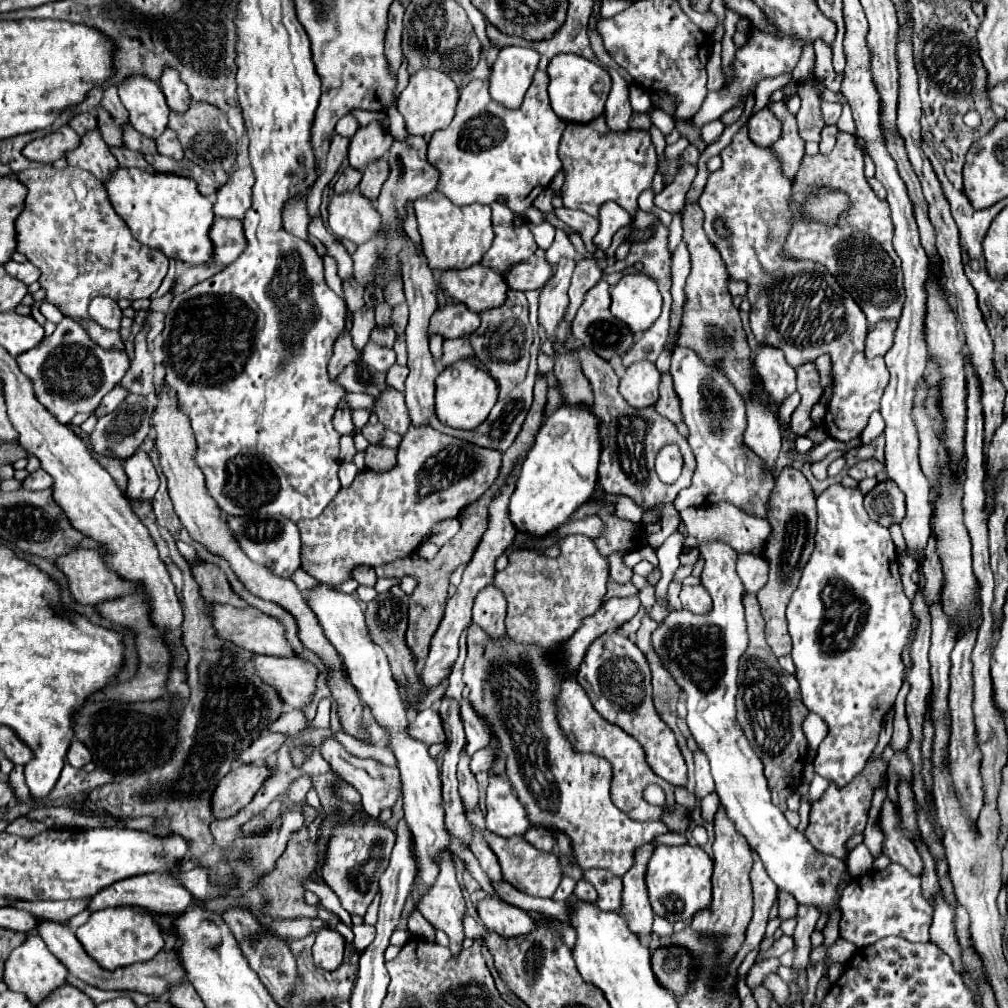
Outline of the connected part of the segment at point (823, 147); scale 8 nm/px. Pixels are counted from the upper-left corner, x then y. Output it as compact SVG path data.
M825 125L824 129L822 129L822 141L820 141L820 153L822 155L826 155L826 153L830 153L834 149L836 133L838 133L836 125Z

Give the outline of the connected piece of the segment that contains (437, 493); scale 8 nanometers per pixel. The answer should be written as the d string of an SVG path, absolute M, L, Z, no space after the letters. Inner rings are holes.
M410 425L400 447L398 447L398 463L390 471L375 472L370 469L360 471L350 487L338 491L338 495L330 501L330 505L316 519L298 521L300 537L302 537L302 569L324 581L328 585L340 585L352 577L352 571L360 565L380 567L392 563L394 559L408 557L412 551L420 547L424 537L444 519L454 519L460 515L464 507L478 501L486 489L494 485L500 475L502 453L496 449L482 449L478 445L470 445L468 441L444 435L430 425ZM364 503L368 503L368 513L378 515L352 515L362 513Z

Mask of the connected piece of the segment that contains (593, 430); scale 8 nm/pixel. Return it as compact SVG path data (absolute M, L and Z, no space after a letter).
M562 405L542 425L530 453L522 461L516 491L510 499L510 519L518 531L550 533L590 499L598 485L598 453L602 453L596 419L590 409L566 409Z

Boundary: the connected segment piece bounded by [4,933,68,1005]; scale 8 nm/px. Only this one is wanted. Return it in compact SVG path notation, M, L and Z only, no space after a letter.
M30 933L26 941L16 949L16 953L10 953L6 961L6 971L4 971L4 983L8 985L10 991L20 991L28 995L28 999L38 1005L46 995L50 995L54 989L58 989L62 983L66 983L68 969L54 957L48 949L46 943L40 941L36 933Z

